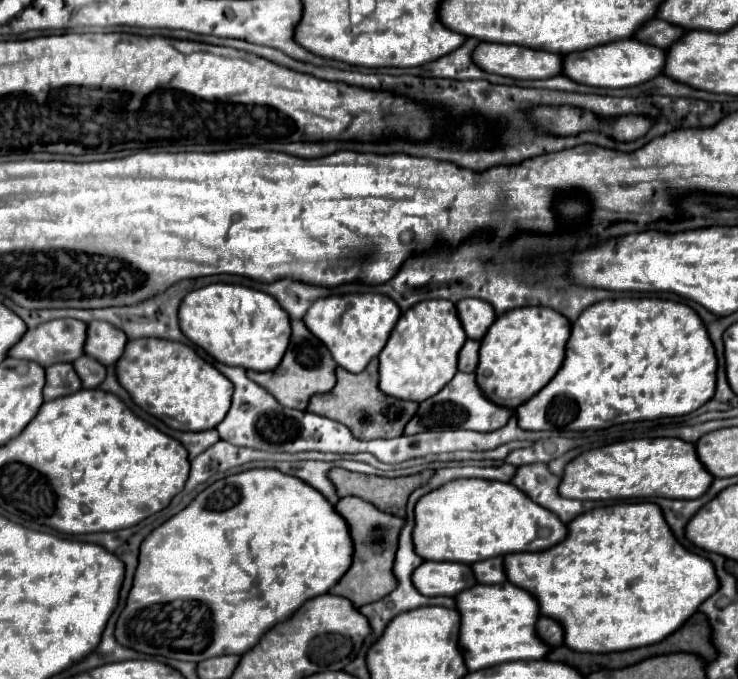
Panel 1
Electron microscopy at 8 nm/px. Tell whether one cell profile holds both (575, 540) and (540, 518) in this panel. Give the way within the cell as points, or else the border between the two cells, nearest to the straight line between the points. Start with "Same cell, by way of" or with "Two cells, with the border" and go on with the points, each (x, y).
Two cells, with the border (503, 557), (510, 553), (543, 551), (557, 545), (562, 539), (566, 538), (566, 524)

